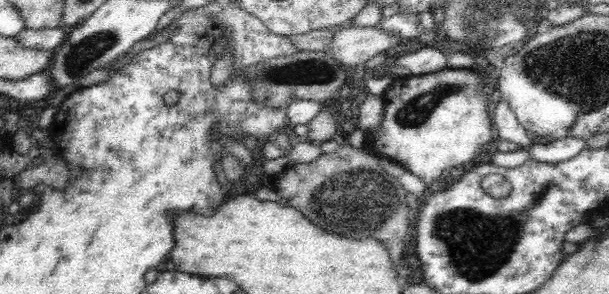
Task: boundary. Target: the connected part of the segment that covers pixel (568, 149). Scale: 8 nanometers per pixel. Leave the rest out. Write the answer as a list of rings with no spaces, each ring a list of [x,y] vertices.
[[[566,137],[547,144],[531,144],[528,153],[538,163],[560,163],[576,157],[586,147],[585,142],[583,139]]]

